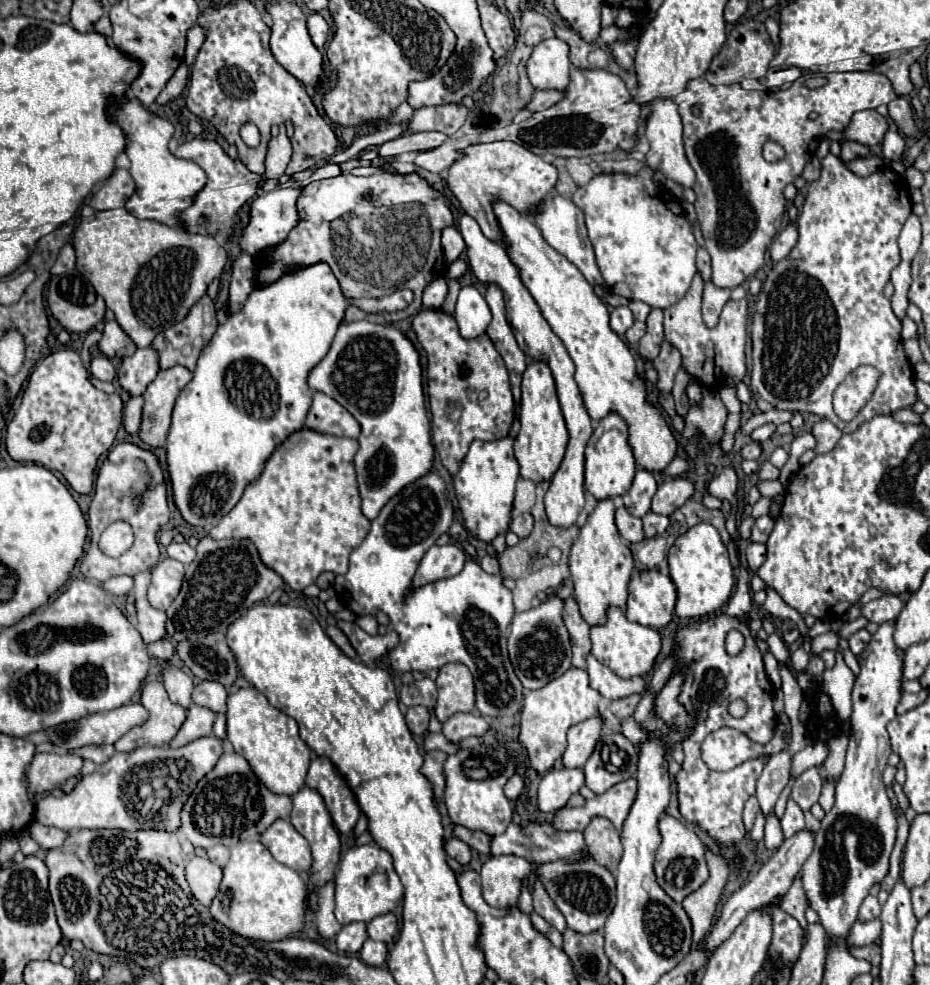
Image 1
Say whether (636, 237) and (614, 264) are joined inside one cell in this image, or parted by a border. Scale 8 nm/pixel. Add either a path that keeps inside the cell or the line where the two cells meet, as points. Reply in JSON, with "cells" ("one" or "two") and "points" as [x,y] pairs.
{"cells":"one","points":[[619,254]]}

